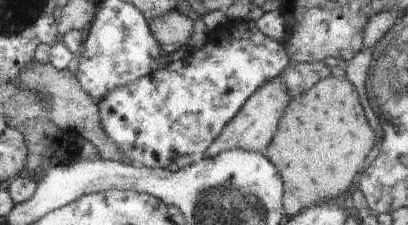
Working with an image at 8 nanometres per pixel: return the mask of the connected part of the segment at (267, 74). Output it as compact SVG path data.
M248 18L219 26L211 31L202 48L190 50L184 58L168 62L164 68L140 78L133 85L119 86L106 94L106 98L97 101L102 130L132 162L132 166L168 169L176 156L206 154L210 144L218 138L218 134L222 134L226 124L238 114L244 102L260 86L278 77L291 62L285 48L278 41L264 36L255 20Z

